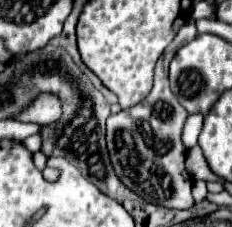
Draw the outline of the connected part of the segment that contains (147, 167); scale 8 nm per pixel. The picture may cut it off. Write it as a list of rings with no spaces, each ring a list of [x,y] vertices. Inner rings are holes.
[[[190,18],[178,30],[176,38],[164,52],[164,56],[158,60],[156,66],[156,80],[152,92],[136,106],[126,108],[118,114],[112,114],[108,118],[108,152],[110,160],[114,164],[116,176],[138,196],[144,200],[164,206],[164,208],[176,208],[176,210],[188,210],[194,206],[192,198],[192,178],[186,174],[184,160],[186,160],[186,146],[182,142],[182,128],[188,118],[188,112],[180,106],[176,96],[170,92],[168,86],[169,63],[176,52],[197,36],[196,22]],[[144,116],[146,116],[146,136],[144,136]]]

